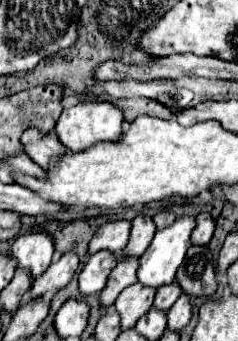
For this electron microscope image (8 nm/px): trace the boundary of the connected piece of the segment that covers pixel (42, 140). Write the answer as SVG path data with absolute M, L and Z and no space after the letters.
M29 129L29 131L23 131L21 135L21 145L23 145L23 151L43 169L49 167L49 159L53 155L63 155L67 149L59 143L57 135L53 131L45 133L45 131L39 131L39 129Z

